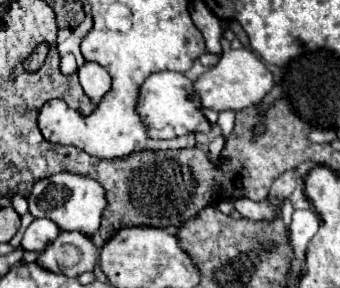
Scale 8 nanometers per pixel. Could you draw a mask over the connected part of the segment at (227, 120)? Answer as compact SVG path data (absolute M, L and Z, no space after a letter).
M220 112L218 126L220 126L220 130L222 130L224 140L228 140L228 136L232 134L232 128L234 128L234 112Z

